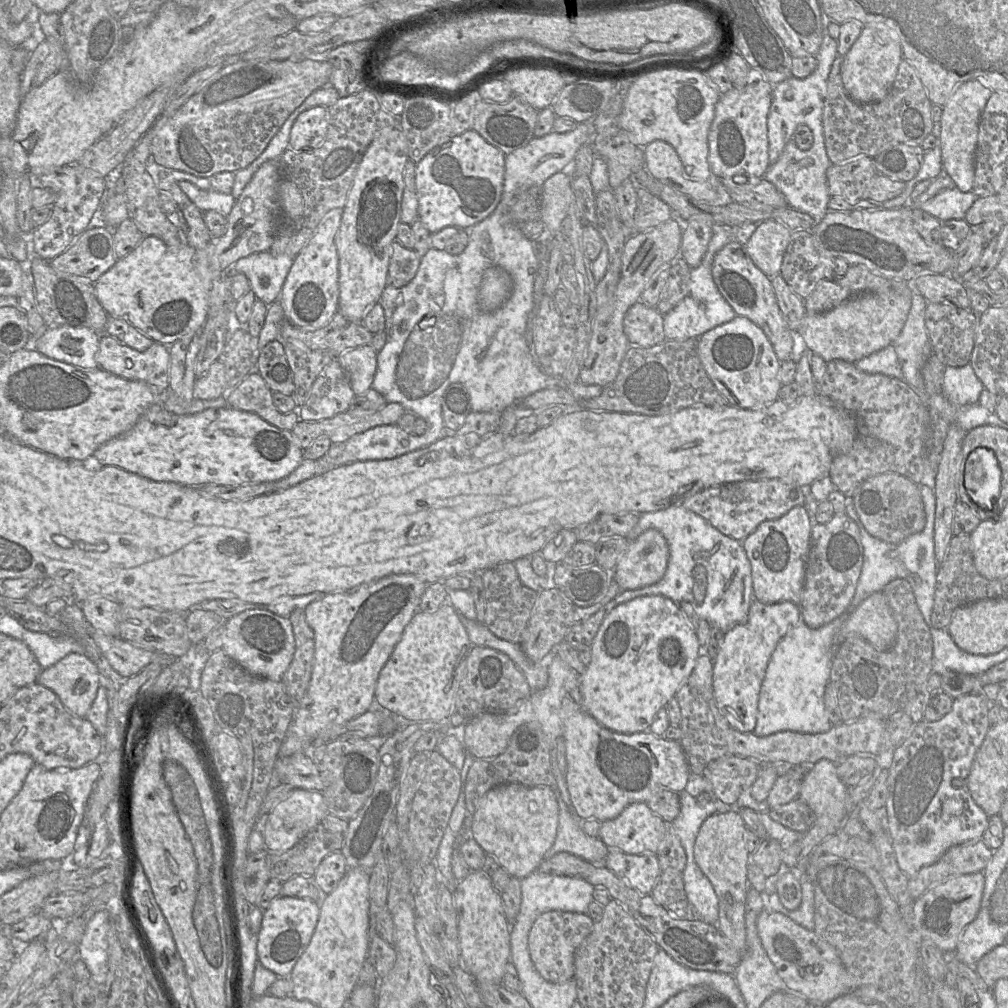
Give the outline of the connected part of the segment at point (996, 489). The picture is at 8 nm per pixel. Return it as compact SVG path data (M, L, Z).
M978 447L968 455L965 488L971 500L983 510L996 506L1001 489L1001 469L992 450Z

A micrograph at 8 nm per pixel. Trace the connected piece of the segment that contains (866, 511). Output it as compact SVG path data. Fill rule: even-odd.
M883 473L869 478L856 490L852 502L866 531L890 544L899 544L921 532L926 524L919 485L897 473Z

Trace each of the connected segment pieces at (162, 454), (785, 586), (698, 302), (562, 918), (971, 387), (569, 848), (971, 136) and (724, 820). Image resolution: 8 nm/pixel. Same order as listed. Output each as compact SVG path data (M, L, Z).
M161 403L152 405L137 421L137 423L126 433L115 437L102 444L93 453L98 463L102 466L115 466L127 472L137 474L144 478L156 482L173 482L186 486L205 486L207 484L217 485L242 485L242 484L258 484L262 482L276 482L292 473L303 461L303 449L297 444L291 430L280 429L254 412L243 411L231 407L209 408L192 415L176 415L166 411Z
M795 506L778 519L763 521L742 541L751 564L753 593L756 600L763 604L783 601L800 604L813 525L806 509L803 506Z
M714 225L714 232L701 263L699 266L691 268L689 294L670 312L664 315L663 327L666 340L684 341L689 338L699 338L705 332L736 317L736 312L723 298L712 277L712 265L715 254L726 244L733 241L736 241L735 227Z
M553 910L536 919L529 933L528 947L536 970L545 980L560 984L574 979L576 951L591 933L593 925L588 913Z
M970 363L962 367L946 366L943 380L943 394L955 406L978 402L984 386L976 376Z
M553 787L553 792L559 806L559 824L555 842L545 859L568 852L594 865L605 865L609 848L599 837L591 837L583 831L581 820L564 803L557 787Z
M976 80L957 86L943 106L940 120L942 166L961 192L970 192L974 183L975 152L982 112L992 91Z
M740 810L709 816L701 825L694 845L694 859L710 880L718 898L718 928L741 954L746 949L745 901L749 853L744 839L745 823Z

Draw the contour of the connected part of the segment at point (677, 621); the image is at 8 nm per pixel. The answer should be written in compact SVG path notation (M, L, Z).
M646 595L618 605L612 603L592 642L591 662L580 676L584 708L611 731L624 734L649 731L658 711L666 707L689 678L701 652L695 629L679 604L670 598Z

